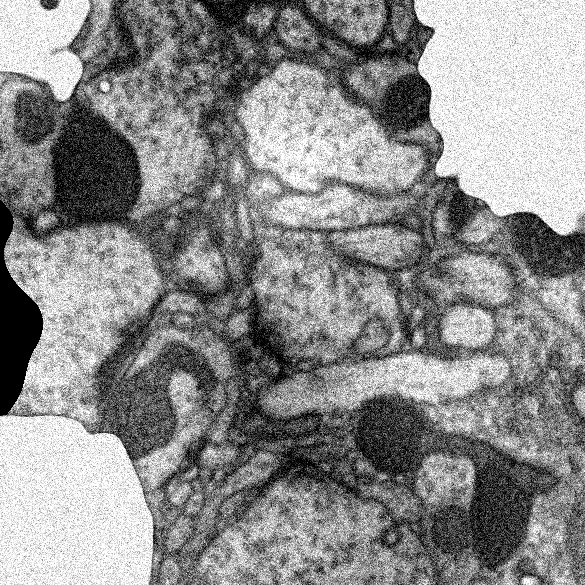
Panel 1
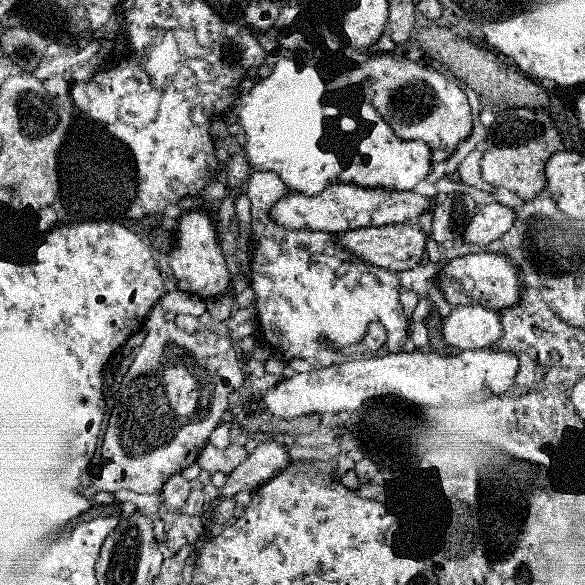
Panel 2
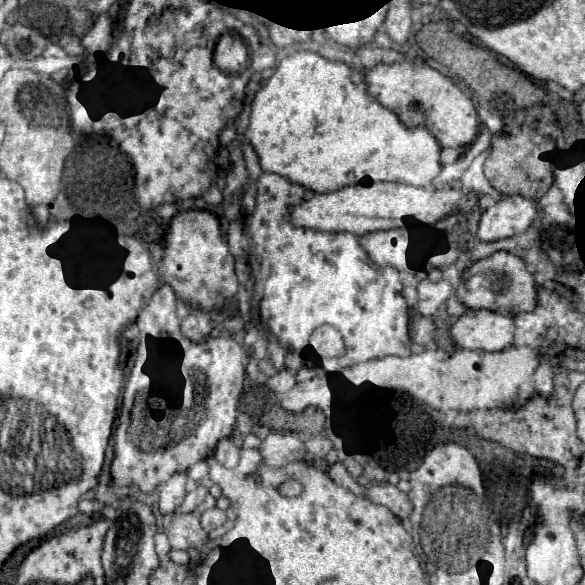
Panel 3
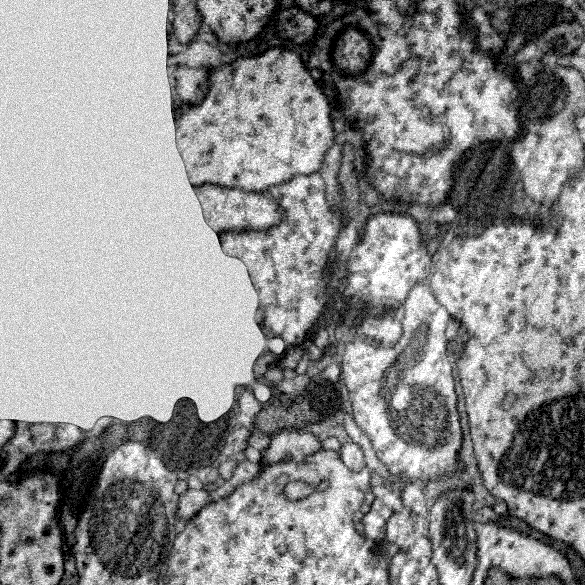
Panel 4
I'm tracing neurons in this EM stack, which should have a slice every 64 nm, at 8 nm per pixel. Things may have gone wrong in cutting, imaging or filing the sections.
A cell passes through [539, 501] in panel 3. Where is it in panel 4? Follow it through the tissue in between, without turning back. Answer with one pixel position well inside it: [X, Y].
[22, 516]

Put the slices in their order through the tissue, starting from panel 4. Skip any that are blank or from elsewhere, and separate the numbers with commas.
4, 3, 2, 1

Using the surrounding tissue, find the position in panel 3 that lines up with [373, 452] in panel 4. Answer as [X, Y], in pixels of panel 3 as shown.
[211, 452]

